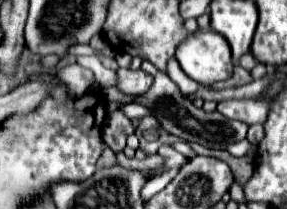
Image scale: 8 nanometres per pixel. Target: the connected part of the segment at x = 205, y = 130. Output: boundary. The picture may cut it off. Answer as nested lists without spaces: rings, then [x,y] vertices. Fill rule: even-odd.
[[[142,61],[142,71],[154,75],[154,83],[152,87],[140,95],[136,101],[146,105],[150,109],[150,113],[162,123],[162,127],[188,141],[188,143],[198,143],[202,147],[210,147],[210,149],[226,149],[230,143],[236,143],[236,141],[242,141],[246,137],[246,131],[248,131],[248,125],[246,123],[240,123],[240,121],[232,121],[228,117],[224,117],[222,113],[206,113],[204,109],[196,109],[192,105],[192,101],[188,101],[180,89],[176,87],[176,83],[162,71],[156,71],[156,67],[152,67],[152,63],[148,61]]]

